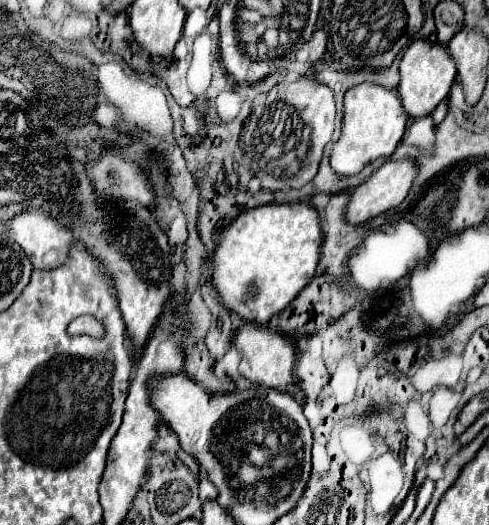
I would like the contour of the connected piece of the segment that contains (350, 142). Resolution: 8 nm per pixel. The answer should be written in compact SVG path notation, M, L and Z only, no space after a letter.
M369 82L349 88L345 94L345 116L341 136L331 150L331 168L339 176L355 176L369 162L377 158L389 158L405 134L405 124L407 114L395 90Z

